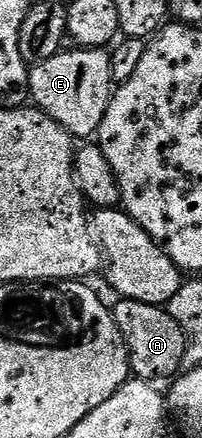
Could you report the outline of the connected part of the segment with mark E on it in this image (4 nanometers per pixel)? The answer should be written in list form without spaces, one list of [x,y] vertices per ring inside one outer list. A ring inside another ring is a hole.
[[[71,47],[29,69],[29,97],[34,108],[49,115],[75,139],[91,139],[98,134],[112,92],[111,54],[106,48]]]

